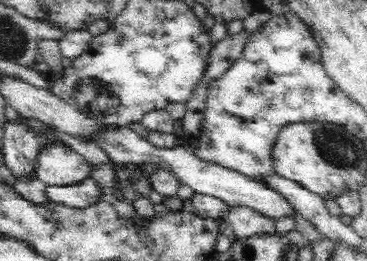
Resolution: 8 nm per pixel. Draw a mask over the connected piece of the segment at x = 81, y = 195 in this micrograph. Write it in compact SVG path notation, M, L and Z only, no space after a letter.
M85 180L81 185L46 187L46 198L54 206L85 209L98 198L99 188L94 180Z

